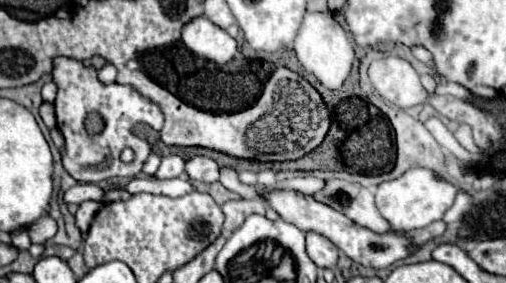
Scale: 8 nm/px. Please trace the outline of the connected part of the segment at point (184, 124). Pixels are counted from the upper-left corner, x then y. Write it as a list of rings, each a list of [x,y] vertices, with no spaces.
[[[283,66],[275,68],[265,84],[261,98],[251,108],[235,114],[211,114],[187,106],[139,70],[119,70],[117,82],[135,88],[141,96],[153,98],[153,102],[161,108],[165,116],[161,140],[167,146],[203,146],[235,158],[259,162],[299,160],[323,142],[331,124],[331,114],[321,94],[305,78]]]

